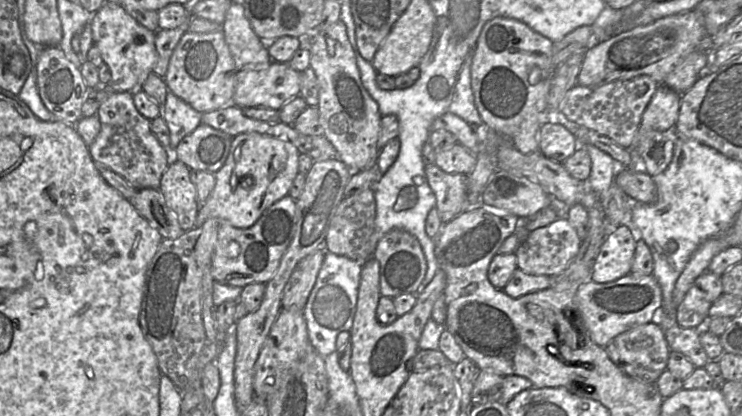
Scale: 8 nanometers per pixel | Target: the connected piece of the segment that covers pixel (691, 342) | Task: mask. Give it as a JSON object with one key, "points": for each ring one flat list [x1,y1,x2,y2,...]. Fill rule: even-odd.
{"points":[[678,324,664,330,668,347,684,354,696,368,704,368,709,360,700,343,699,329,682,328]]}

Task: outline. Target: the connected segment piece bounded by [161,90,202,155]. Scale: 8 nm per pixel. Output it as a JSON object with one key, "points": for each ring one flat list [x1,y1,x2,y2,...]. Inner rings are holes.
{"points":[[168,90,161,116,169,128,172,155,179,142,201,124,202,114]]}

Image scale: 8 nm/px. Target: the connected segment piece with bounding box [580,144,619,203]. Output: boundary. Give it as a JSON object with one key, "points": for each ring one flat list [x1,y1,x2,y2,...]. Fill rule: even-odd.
{"points":[[593,145,580,146,585,147,591,158,591,172,587,181,602,203,602,195,607,195,610,186,615,181,619,164,606,152]]}

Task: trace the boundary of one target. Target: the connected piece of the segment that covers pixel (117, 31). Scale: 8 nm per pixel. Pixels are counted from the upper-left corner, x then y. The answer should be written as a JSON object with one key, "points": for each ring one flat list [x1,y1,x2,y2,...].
{"points":[[105,2,95,13,91,22,92,39,111,71,111,79,107,85,99,85,89,89,89,95,82,106,82,116,90,117,97,113,100,104,114,92,140,91,141,85,150,73,157,60,155,49,155,32,145,28,121,5]]}

